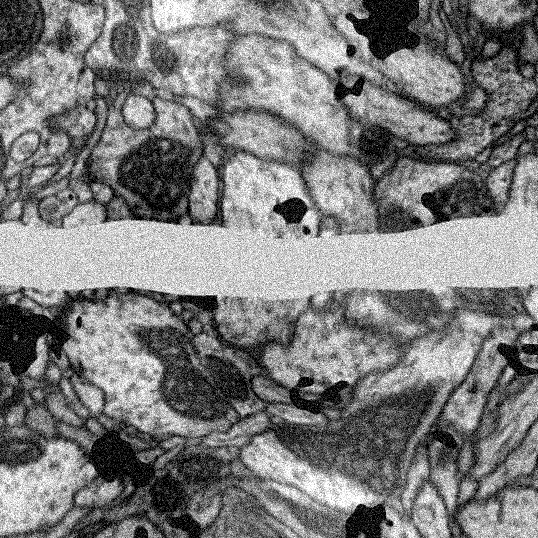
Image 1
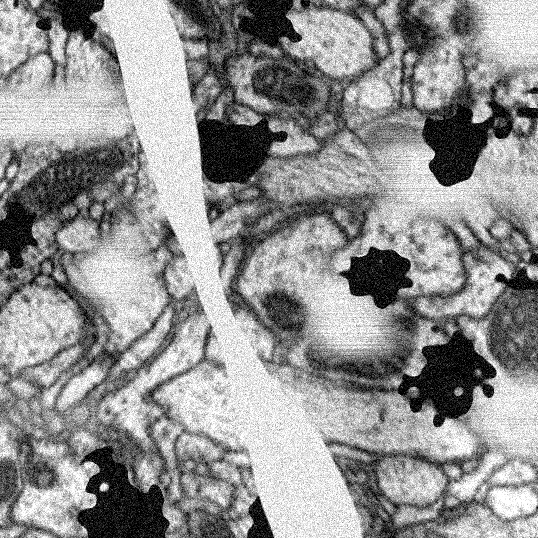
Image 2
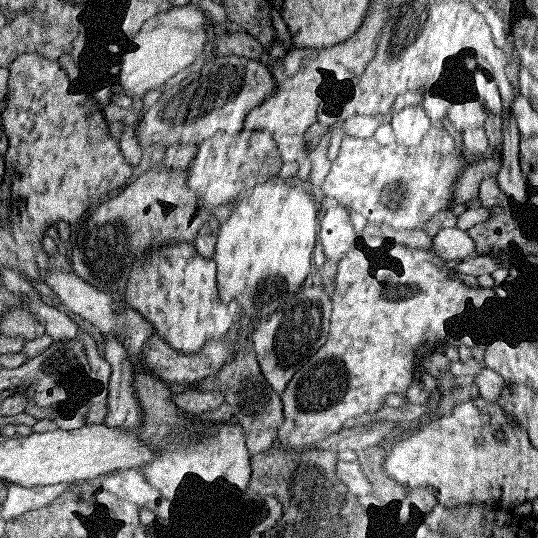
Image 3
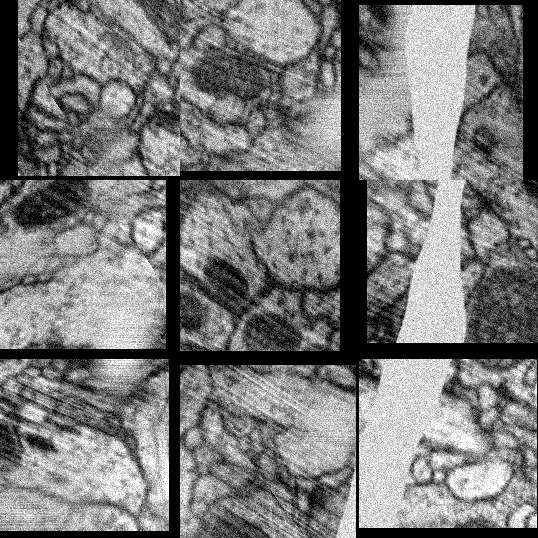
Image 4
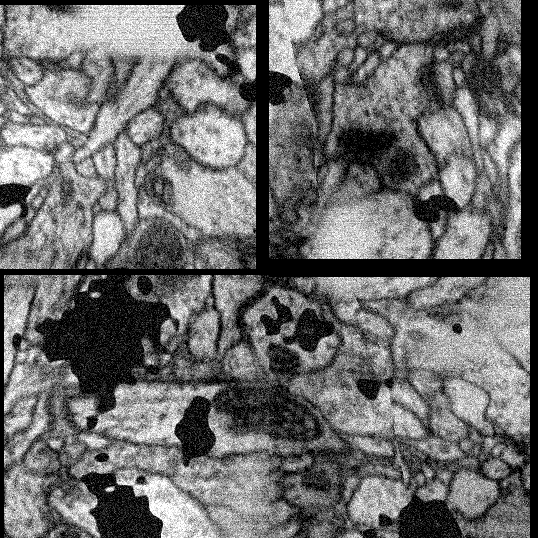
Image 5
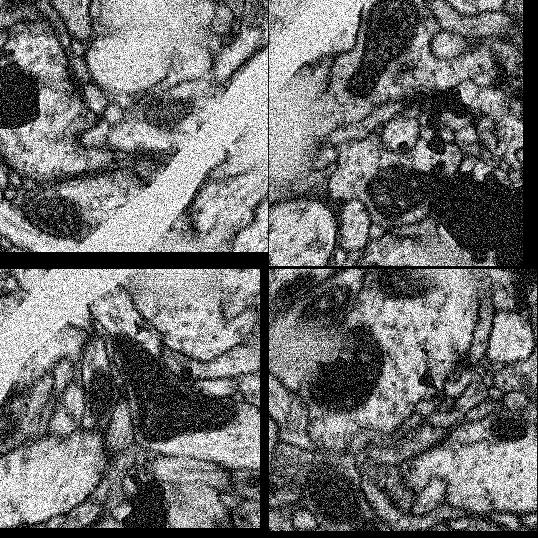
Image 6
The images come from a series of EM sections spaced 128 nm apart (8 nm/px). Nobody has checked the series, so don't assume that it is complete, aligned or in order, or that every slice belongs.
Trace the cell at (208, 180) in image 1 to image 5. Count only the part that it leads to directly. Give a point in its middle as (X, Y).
(204, 331)

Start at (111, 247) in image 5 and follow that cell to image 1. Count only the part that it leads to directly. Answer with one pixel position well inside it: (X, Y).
(85, 216)

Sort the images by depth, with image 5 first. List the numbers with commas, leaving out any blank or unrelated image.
5, 2, 4, 3, 6, 1

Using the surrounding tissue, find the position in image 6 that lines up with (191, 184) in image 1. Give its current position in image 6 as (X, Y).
(366, 212)

